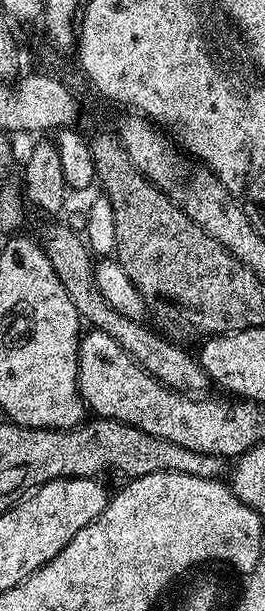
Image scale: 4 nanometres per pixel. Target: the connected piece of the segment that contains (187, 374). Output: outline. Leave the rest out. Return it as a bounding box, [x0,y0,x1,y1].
[43,225,211,393]

